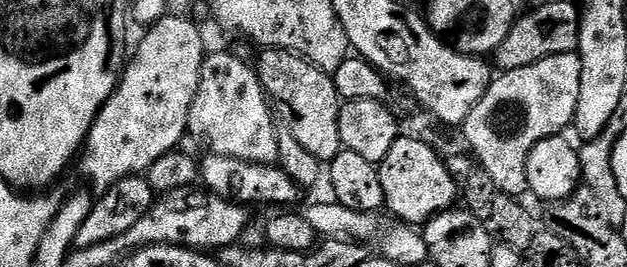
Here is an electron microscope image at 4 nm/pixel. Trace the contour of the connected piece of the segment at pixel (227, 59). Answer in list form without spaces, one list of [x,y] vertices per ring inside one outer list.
[[[226,50],[219,54],[207,53],[188,116],[189,137],[199,138],[212,154],[274,164],[278,160],[277,130],[276,114],[262,88],[257,69]]]

